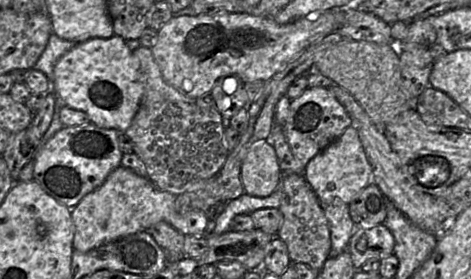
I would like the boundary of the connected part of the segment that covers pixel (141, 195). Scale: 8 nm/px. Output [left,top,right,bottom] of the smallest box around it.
[71,165,209,252]

